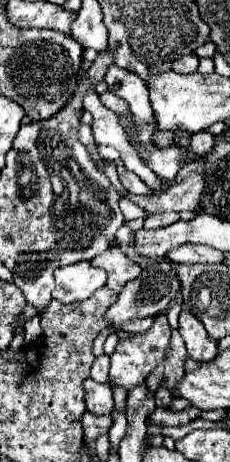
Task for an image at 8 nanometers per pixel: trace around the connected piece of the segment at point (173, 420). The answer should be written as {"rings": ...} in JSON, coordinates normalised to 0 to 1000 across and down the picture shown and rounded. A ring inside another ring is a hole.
{"rings":[[[826,879],[791,892],[748,892],[748,887],[722,887],[722,883],[678,883],[661,892],[661,900],[643,905],[652,918],[687,918],[687,922],[774,922],[774,918],[817,918],[826,909],[843,905],[870,905],[878,887]]]}

